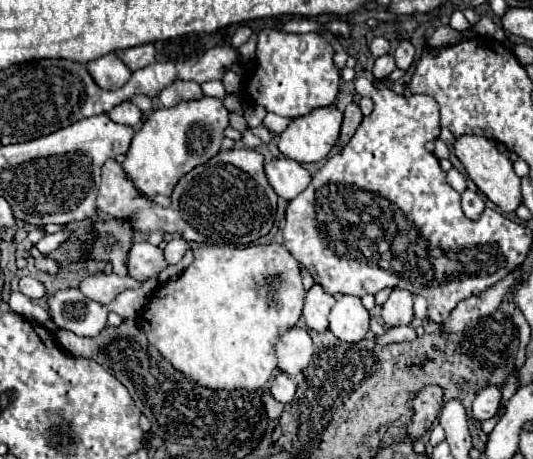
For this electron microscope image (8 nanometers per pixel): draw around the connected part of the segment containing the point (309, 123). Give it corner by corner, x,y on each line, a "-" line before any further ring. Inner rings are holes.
314,107
314,111
292,119
278,137
278,149
298,163
320,161
334,147
340,135
340,125
342,113
338,107

